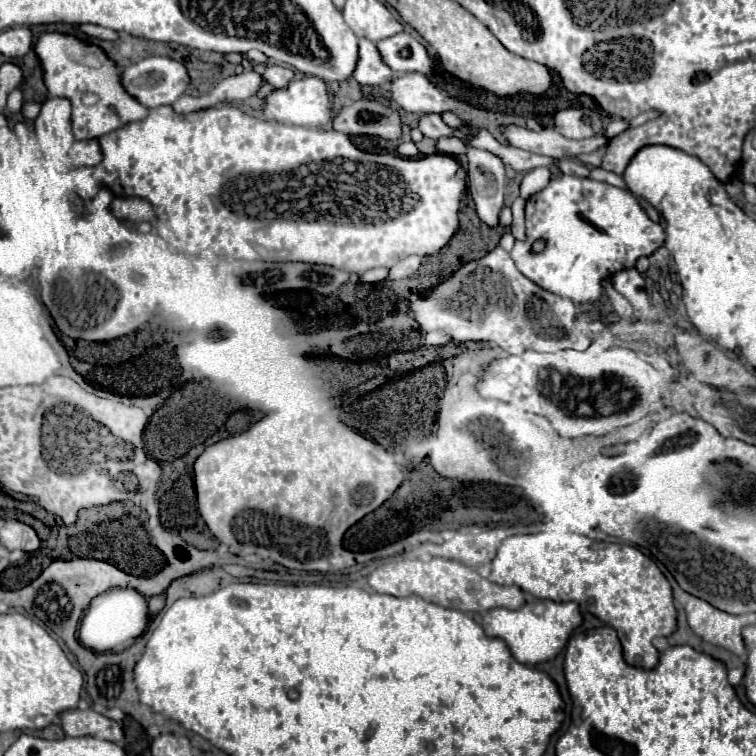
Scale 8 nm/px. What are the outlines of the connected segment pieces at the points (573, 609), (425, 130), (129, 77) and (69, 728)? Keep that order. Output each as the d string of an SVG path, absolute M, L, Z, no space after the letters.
M528 598L528 602L520 610L508 610L508 608L488 610L482 620L486 636L502 638L510 646L514 658L530 666L556 658L566 648L566 640L580 624L582 624L582 612L576 602L554 602L540 598Z
M424 114L424 116L420 118L420 122L418 122L418 128L420 128L420 132L422 132L426 138L432 138L432 140L450 134L450 130L448 130L448 126L442 122L440 114Z
M150 56L150 58L136 62L136 64L122 68L120 70L120 84L124 86L124 90L132 98L142 102L146 108L158 108L158 106L172 104L176 98L180 98L184 94L184 90L188 86L188 74L186 74L186 68L172 58Z
M92 708L64 710L60 714L62 730L66 736L96 736L108 742L122 742L124 734L118 722L94 712Z

